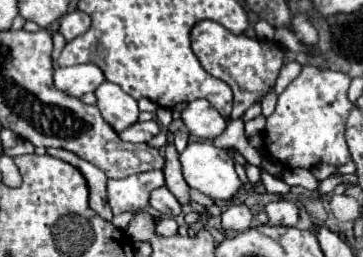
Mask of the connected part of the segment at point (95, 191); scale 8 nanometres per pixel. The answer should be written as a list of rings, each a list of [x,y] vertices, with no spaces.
[[[46,149],[46,153],[52,155],[52,157],[58,157],[62,161],[68,161],[70,165],[74,165],[84,175],[84,179],[88,183],[88,191],[90,191],[90,207],[100,217],[104,217],[104,219],[110,221],[112,219],[112,209],[110,209],[110,205],[106,201],[106,179],[108,177],[96,165],[80,159],[78,155],[70,153],[66,149]]]

